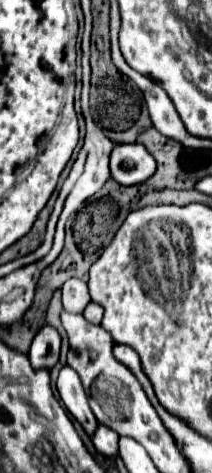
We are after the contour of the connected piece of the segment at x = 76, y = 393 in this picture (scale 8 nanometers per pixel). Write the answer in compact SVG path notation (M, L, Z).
M64 366L58 374L58 382L56 382L56 388L58 388L58 394L64 402L64 406L70 410L70 414L82 424L82 428L86 430L88 436L94 434L98 422L88 406L88 396L80 384L80 378L78 374L70 368L70 366Z

